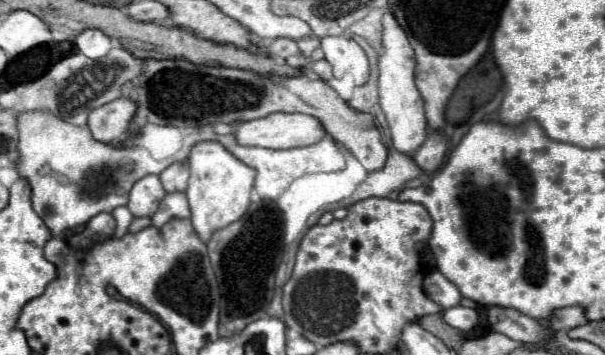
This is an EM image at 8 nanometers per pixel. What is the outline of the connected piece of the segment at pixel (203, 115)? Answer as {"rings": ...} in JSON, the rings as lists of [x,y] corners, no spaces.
{"rings":[[[146,59],[140,83],[122,85],[122,97],[136,103],[136,113],[128,129],[126,141],[134,139],[146,123],[172,127],[204,127],[216,123],[234,123],[266,117],[270,113],[304,113],[316,117],[324,131],[342,143],[368,171],[382,169],[386,163],[386,147],[374,127],[372,115],[358,113],[348,107],[332,87],[320,77],[304,69],[298,77],[258,77],[246,69],[218,69],[194,65],[190,61],[158,61]]]}

